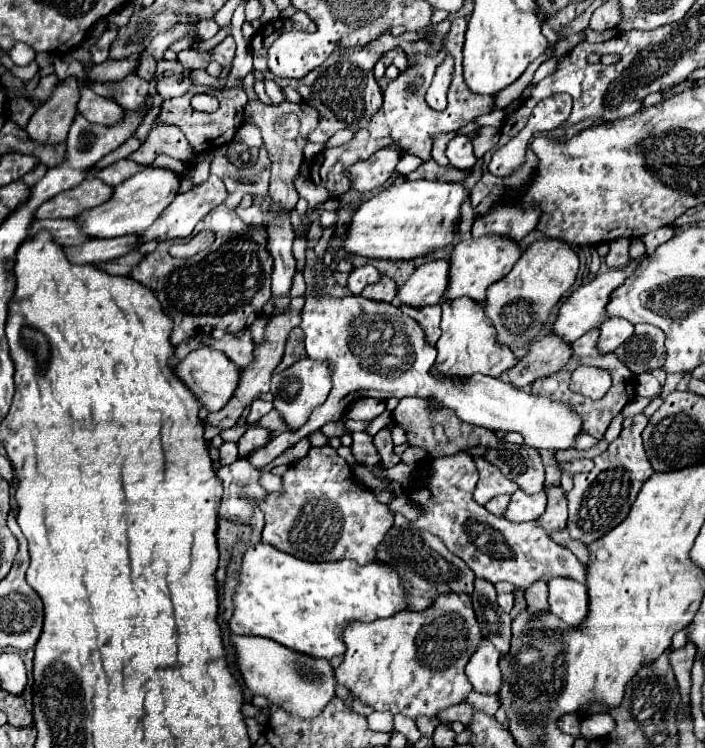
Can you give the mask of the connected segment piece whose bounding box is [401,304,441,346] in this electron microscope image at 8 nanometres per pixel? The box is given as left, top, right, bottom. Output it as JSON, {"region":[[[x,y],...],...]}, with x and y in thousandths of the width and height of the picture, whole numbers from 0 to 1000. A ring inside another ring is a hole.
{"region":[[[617,406],[617,409],[606,409],[606,414],[586,414],[580,409],[569,412],[577,422],[583,422],[586,428],[591,428],[591,433],[600,439],[603,444],[603,455],[606,460],[617,463],[623,449],[626,449],[626,439],[623,439],[623,430],[626,430],[626,409]]]}

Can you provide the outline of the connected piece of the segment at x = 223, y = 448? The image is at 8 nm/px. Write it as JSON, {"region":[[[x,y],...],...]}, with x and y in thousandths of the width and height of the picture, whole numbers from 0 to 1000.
{"region":[[[316,591],[311,596],[311,620],[325,623],[333,615],[336,615],[336,594],[333,591]]]}

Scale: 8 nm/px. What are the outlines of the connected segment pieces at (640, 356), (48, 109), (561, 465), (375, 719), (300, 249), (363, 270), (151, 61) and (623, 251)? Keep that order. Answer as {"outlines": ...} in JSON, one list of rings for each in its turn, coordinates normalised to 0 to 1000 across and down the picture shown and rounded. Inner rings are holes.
{"outlines":[[[[901,433],[901,444],[875,468],[875,479],[889,487],[898,500],[926,497],[943,484],[943,447],[923,433]]],[[[95,104],[87,110],[70,134],[50,147],[35,176],[52,193],[87,193],[95,187],[95,176],[109,152],[109,131],[112,131],[112,110],[106,104]]],[[[810,615],[810,618],[790,618],[790,626],[796,631],[804,631],[810,636],[818,636],[824,631],[835,631],[841,626],[841,615]]],[[[530,951],[523,957],[523,973],[535,979],[555,979],[557,976],[557,955],[552,951]]],[[[421,316],[418,326],[416,326],[416,340],[418,340],[418,348],[421,348],[421,361],[424,364],[433,361],[433,329],[435,329],[435,318]]],[[[518,353],[518,356],[512,356],[512,358],[504,358],[504,361],[495,366],[495,380],[492,380],[492,382],[495,382],[495,388],[498,388],[501,393],[512,393],[518,382],[538,377],[538,372],[540,372],[540,366],[535,364],[535,358],[529,358],[526,353]]],[[[203,67],[197,72],[197,86],[191,91],[191,99],[200,102],[200,104],[206,104],[206,107],[217,107],[220,104],[220,88],[223,88],[223,80]]],[[[881,318],[881,321],[872,321],[864,326],[864,340],[858,342],[858,353],[864,358],[881,358],[892,350],[892,321]]]]}

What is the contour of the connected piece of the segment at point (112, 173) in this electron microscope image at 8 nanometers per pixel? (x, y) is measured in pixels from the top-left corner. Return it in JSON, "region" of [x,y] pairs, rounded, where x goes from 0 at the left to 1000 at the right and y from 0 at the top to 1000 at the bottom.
{"region":[[[169,214],[169,217],[163,217],[163,219],[157,219],[157,222],[146,225],[146,227],[140,227],[135,233],[135,238],[143,238],[152,249],[166,249],[174,241],[186,238],[189,233],[194,233],[200,225],[203,222],[197,222],[197,219],[186,217],[186,214]]]}

